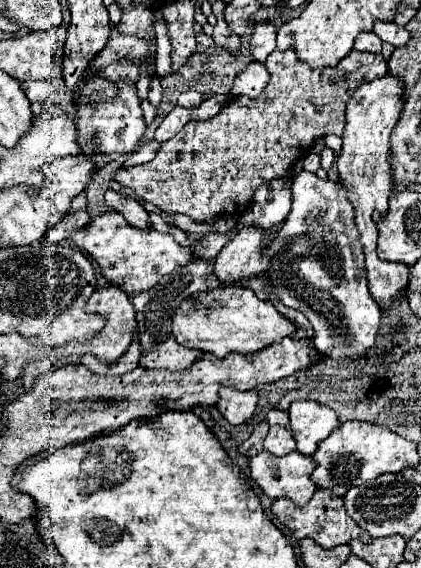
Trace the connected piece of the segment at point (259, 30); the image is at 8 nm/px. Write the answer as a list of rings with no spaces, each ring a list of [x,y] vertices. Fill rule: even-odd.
[[[256,23],[254,33],[250,35],[250,55],[254,61],[264,63],[276,49],[276,31],[278,27],[274,23]]]

